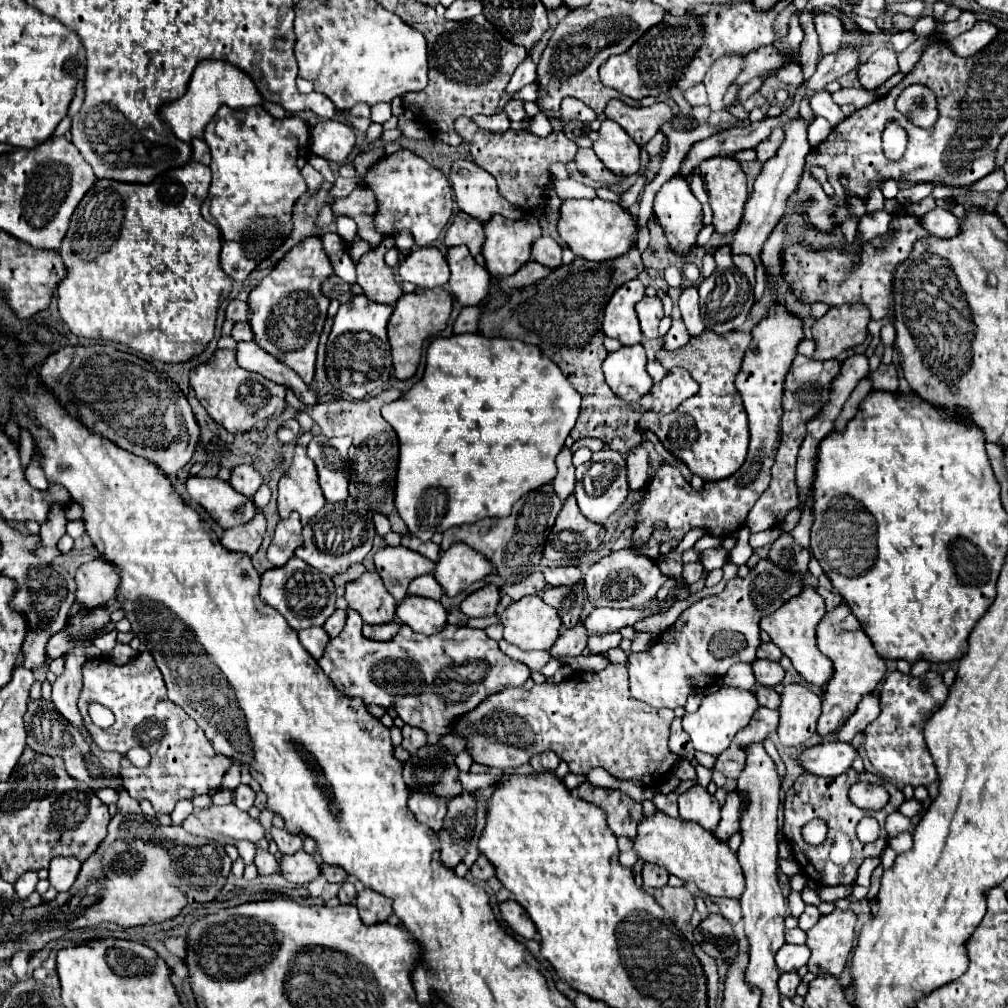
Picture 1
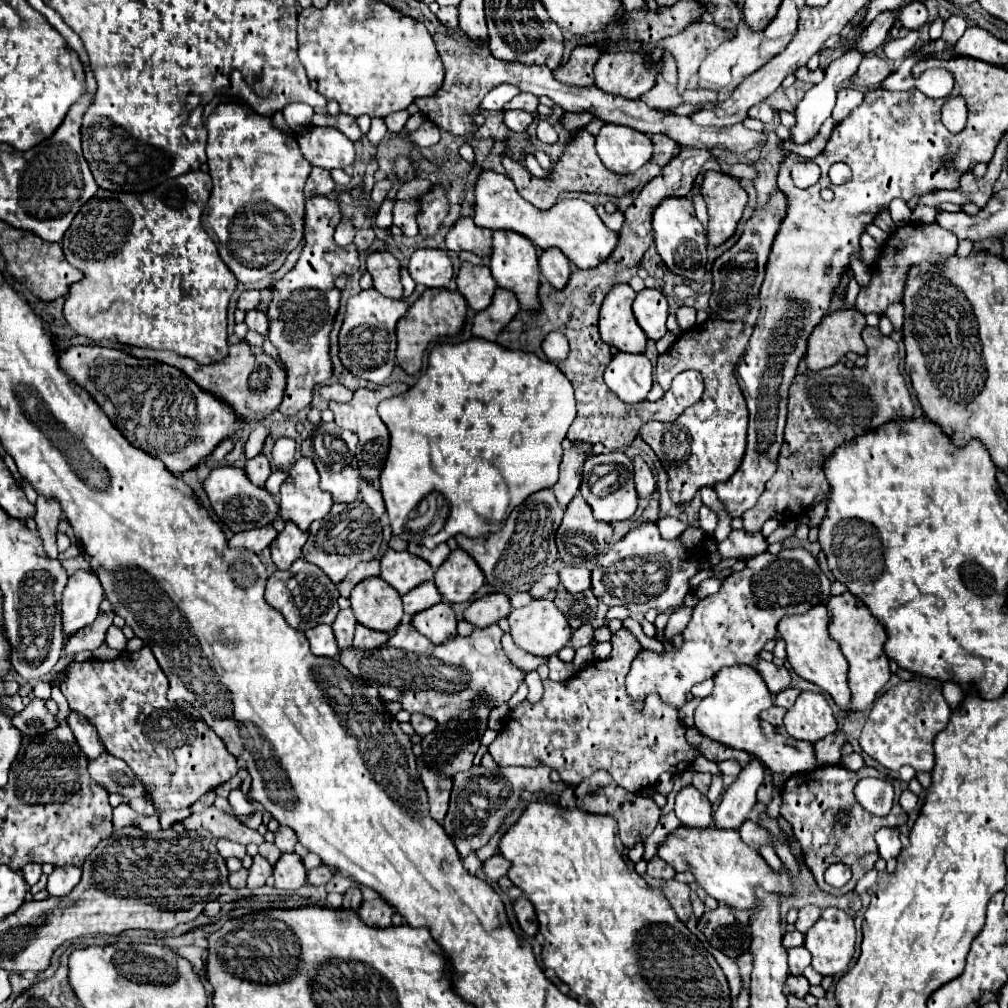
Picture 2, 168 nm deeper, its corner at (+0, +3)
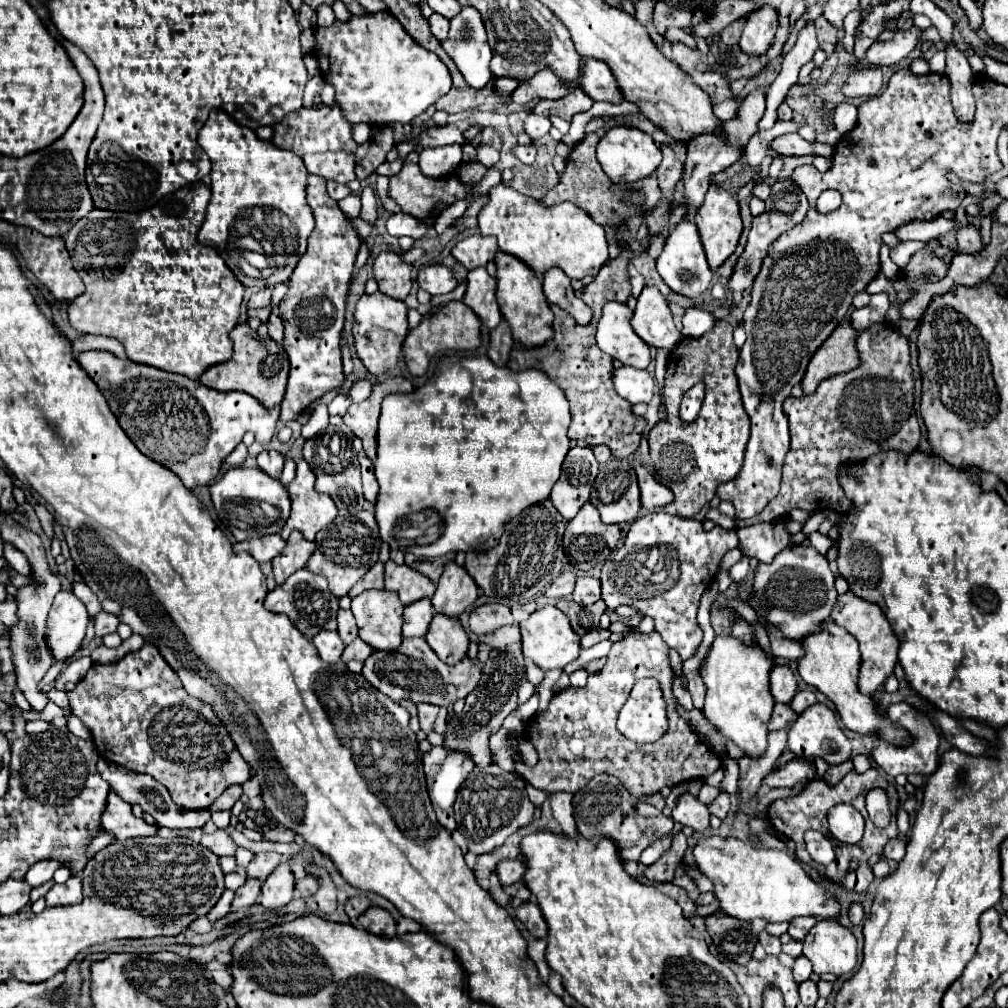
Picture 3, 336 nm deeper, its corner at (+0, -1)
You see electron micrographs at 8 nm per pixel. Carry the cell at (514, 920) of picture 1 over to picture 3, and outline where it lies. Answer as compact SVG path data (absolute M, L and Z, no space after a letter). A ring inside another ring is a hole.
M528 901L528 903L522 903L518 909L516 909L516 919L522 921L526 925L526 929L538 937L538 939L544 939L548 935L548 925L544 921L544 915L538 907L536 901Z

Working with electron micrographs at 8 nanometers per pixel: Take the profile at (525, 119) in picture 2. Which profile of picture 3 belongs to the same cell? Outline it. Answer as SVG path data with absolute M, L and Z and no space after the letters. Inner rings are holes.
M528 115L526 121L524 121L524 127L526 127L526 133L532 137L532 139L540 139L544 135L550 133L552 129L552 123L548 117L538 117L538 115Z

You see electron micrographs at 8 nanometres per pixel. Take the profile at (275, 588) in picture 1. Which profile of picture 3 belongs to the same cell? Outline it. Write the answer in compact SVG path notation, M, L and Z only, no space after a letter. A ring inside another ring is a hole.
M300 569L286 579L284 585L276 587L268 593L264 601L266 609L272 613L284 613L290 617L294 627L308 639L312 639L320 631L336 631L336 613L338 613L338 599L330 593L328 581L320 575L310 573L308 569Z

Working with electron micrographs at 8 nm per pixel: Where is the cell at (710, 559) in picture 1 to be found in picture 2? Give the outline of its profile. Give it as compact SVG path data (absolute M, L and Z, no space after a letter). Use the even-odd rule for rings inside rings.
M732 531L722 543L718 543L718 553L724 559L740 559L740 557L754 557L766 551L766 541L760 533L748 535L744 531Z

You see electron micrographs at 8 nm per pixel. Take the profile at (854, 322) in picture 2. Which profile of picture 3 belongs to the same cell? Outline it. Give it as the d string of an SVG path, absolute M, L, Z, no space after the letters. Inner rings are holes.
M840 325L808 363L806 375L802 379L804 395L814 393L824 379L852 371L856 369L856 365L860 365L856 351L856 331L850 325Z

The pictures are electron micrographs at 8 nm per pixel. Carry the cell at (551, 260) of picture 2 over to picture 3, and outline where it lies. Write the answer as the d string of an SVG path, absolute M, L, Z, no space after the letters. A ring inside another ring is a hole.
M550 269L544 273L544 295L552 305L570 313L580 325L588 325L592 311L574 295L570 279L562 269Z

